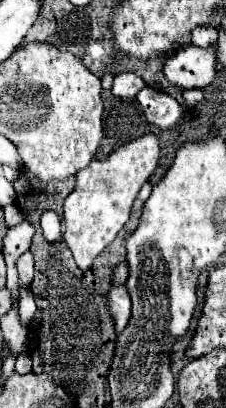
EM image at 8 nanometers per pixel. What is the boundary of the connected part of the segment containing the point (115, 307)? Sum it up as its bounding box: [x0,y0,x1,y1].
[109,285,131,333]

